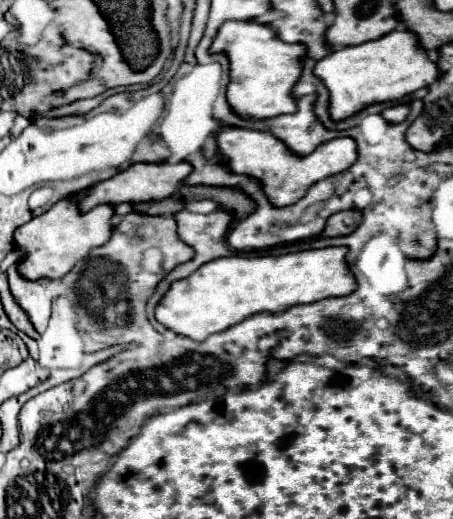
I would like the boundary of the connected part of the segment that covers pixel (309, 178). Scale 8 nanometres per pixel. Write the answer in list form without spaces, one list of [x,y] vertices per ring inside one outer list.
[[[246,127],[222,129],[218,135],[218,147],[222,155],[228,157],[226,167],[234,173],[246,173],[246,175],[260,179],[264,183],[268,199],[278,207],[296,203],[298,199],[306,195],[306,191],[314,183],[330,175],[336,175],[340,171],[346,171],[358,159],[356,141],[352,137],[338,137],[338,139],[326,141],[318,145],[312,153],[300,157],[292,153],[284,145],[284,141],[280,141],[278,137],[272,137],[270,131],[256,131],[256,129],[246,129]]]

